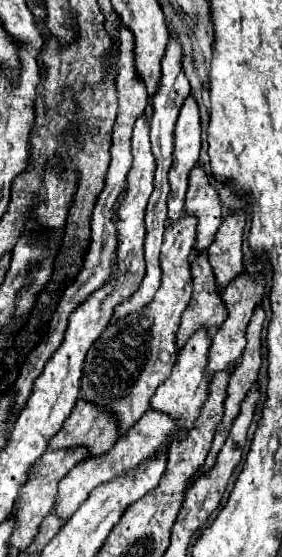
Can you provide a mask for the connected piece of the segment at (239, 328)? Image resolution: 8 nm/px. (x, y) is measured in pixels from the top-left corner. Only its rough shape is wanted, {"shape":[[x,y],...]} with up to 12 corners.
{"shape":[[240,274],[222,292],[228,318],[212,336],[206,374],[232,372],[264,280]]}

